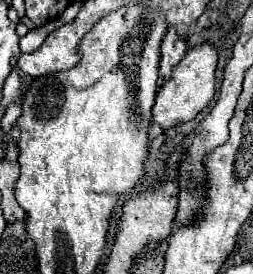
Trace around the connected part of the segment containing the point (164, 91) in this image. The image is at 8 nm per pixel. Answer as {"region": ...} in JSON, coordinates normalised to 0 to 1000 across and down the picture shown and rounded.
{"region":[[[802,153],[794,168],[739,182],[723,219],[692,241],[684,285],[660,292],[621,336],[621,365],[605,387],[605,445],[621,445],[636,467],[684,467],[739,438],[763,438],[802,394],[818,394],[850,343],[858,219],[866,219],[866,182],[834,153]]]}

